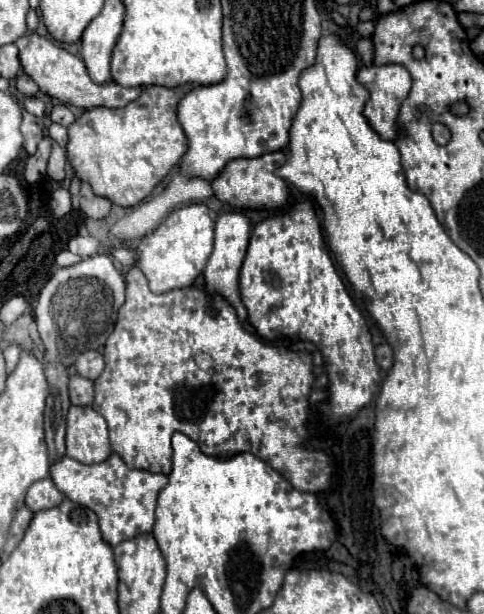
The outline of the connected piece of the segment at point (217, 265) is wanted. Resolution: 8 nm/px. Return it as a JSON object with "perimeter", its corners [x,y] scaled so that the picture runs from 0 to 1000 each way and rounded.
{"perimeter":[[[498,344],[461,347],[444,363],[444,402],[419,445],[428,474],[440,480],[461,480],[490,503],[490,513],[498,523],[510,523],[510,503],[502,500],[494,487],[494,438],[498,438],[498,428],[514,399],[514,373],[519,373],[514,353],[502,350]]]}

